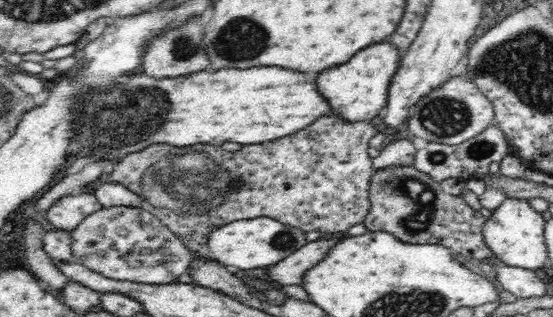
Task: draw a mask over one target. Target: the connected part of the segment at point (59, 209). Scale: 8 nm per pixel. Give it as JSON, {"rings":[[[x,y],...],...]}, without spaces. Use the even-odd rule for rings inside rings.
{"rings":[[[77,191],[57,200],[45,216],[58,230],[73,231],[91,213],[102,208],[94,194]]]}

